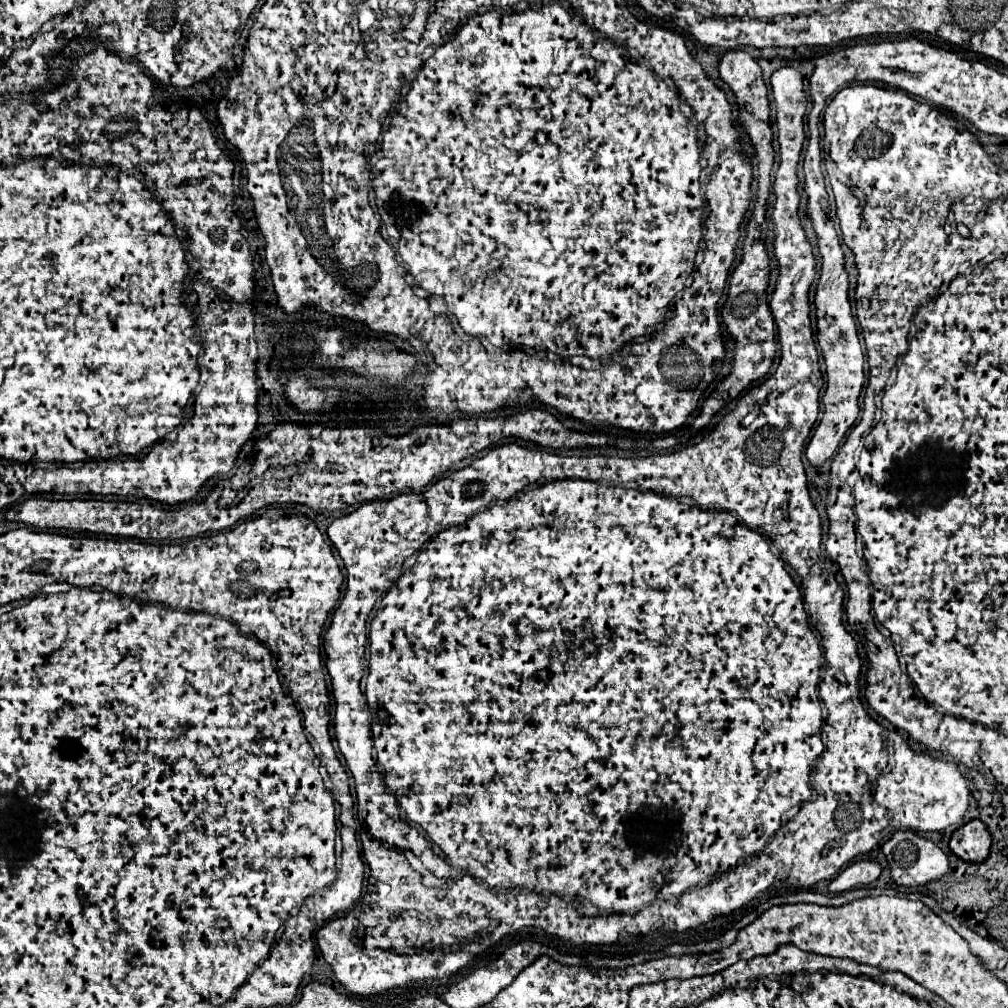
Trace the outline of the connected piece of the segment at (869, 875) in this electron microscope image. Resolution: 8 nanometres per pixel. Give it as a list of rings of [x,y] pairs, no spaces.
[[[871,860],[853,862],[831,880],[829,892],[841,894],[857,886],[871,886],[879,878],[879,874],[881,874],[881,866],[877,862],[871,862]]]

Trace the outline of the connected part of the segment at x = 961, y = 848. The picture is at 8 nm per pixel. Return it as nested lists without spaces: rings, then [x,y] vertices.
[[[969,820],[953,832],[949,848],[965,862],[983,862],[989,856],[991,834],[981,820]]]

